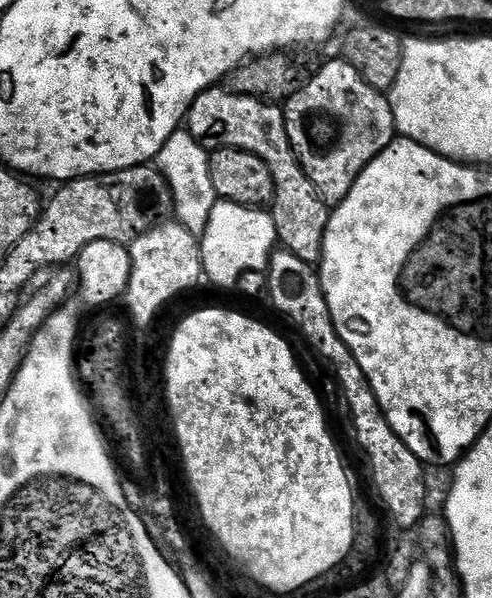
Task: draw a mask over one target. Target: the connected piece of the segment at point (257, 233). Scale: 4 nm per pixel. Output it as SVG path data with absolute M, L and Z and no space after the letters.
M218 200L216 207L211 211L211 219L207 219L207 227L199 240L204 276L206 278L210 277L219 288L230 288L230 290L236 286L237 281L244 272L268 270L269 261L279 245L272 212L261 207L240 205L239 203L222 200Z

